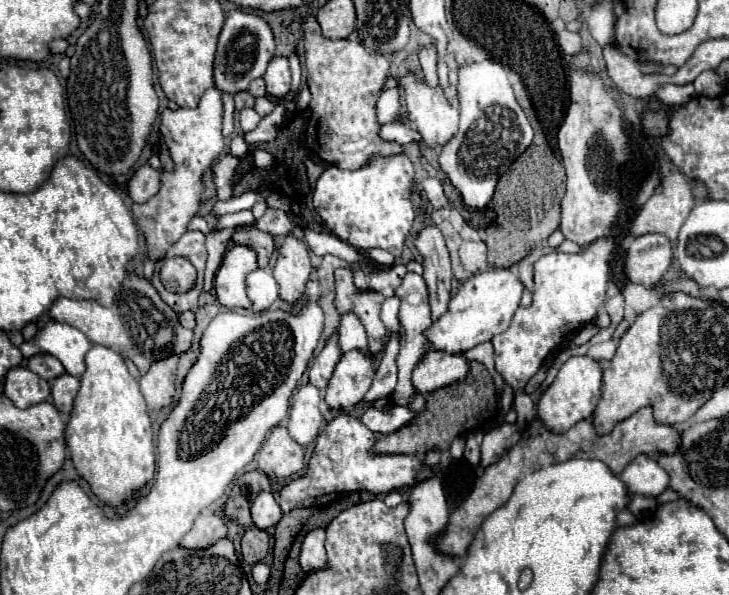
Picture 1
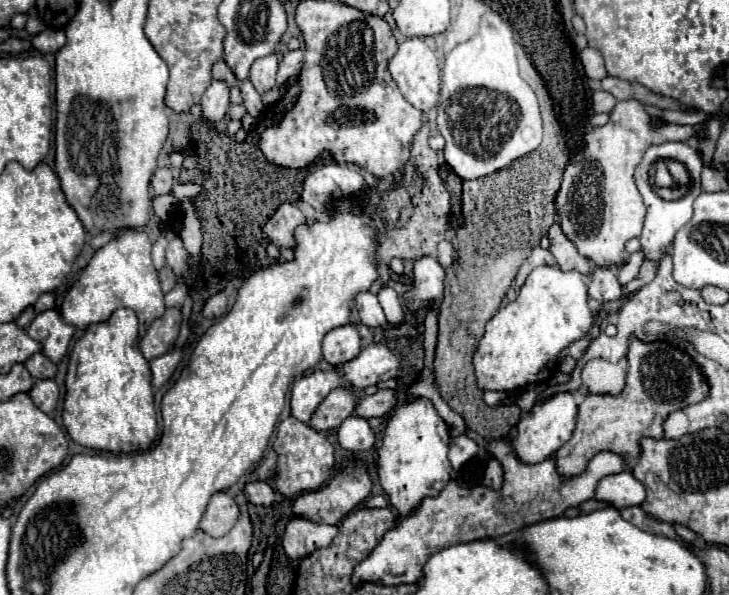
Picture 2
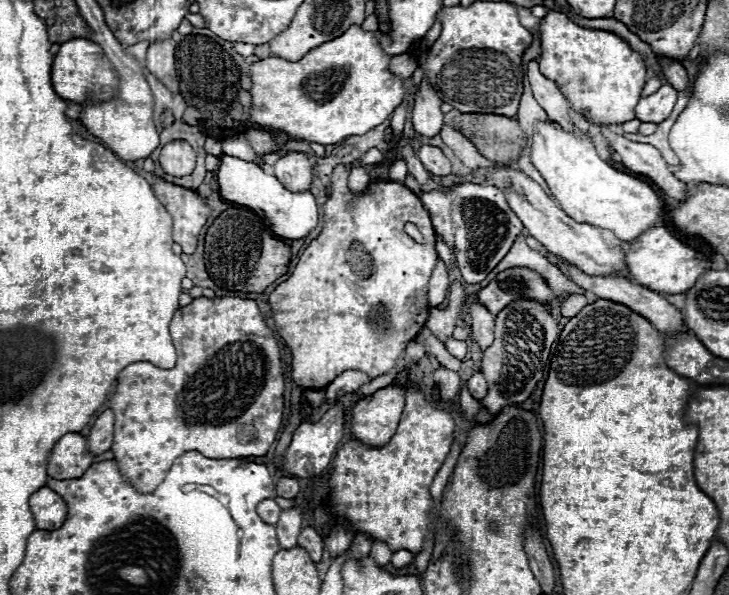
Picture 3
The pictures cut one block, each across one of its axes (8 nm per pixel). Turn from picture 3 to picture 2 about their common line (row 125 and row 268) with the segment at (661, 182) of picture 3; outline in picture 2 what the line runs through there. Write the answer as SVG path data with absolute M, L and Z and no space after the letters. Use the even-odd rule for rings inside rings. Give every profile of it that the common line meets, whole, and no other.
M598 268L588 278L588 298L594 298L598 302L610 302L618 300L622 296L622 288L616 280L616 274L608 268Z

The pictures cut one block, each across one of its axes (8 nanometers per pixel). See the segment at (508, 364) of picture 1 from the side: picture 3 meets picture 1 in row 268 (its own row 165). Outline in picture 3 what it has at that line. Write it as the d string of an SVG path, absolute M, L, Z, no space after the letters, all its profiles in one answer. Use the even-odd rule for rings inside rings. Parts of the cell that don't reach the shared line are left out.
M536 122L532 134L532 164L542 174L562 210L574 220L612 230L622 242L634 240L640 232L652 228L662 216L662 200L642 180L614 170L606 164L588 134L568 132L558 122Z

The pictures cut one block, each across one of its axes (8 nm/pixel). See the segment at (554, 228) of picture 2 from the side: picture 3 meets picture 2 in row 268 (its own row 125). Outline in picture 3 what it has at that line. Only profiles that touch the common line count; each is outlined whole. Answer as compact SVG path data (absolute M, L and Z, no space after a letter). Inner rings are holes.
M532 60L528 62L528 72L526 72L534 98L538 100L538 104L546 110L550 120L556 120L562 128L568 130L580 130L580 132L588 132L590 122L576 110L570 108L570 102L566 100L566 96L562 94L560 86L554 80L548 80L546 76L540 74L538 70L538 62Z

